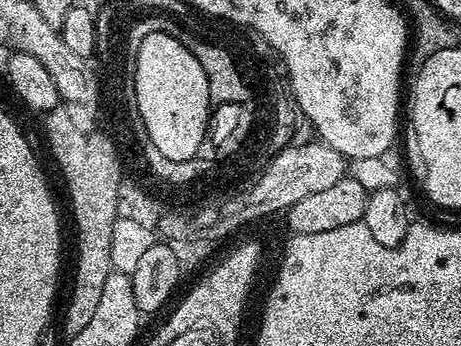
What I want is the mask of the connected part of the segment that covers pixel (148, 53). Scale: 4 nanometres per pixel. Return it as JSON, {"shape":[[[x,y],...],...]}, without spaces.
{"shape":[[[149,33],[145,41],[141,41],[137,49],[135,63],[135,95],[137,109],[140,111],[141,121],[148,130],[150,141],[156,146],[162,156],[170,161],[189,161],[197,156],[198,147],[202,139],[207,137],[209,116],[213,106],[209,97],[209,81],[205,81],[205,69],[201,69],[201,61],[181,45],[181,41],[166,33]]]}

